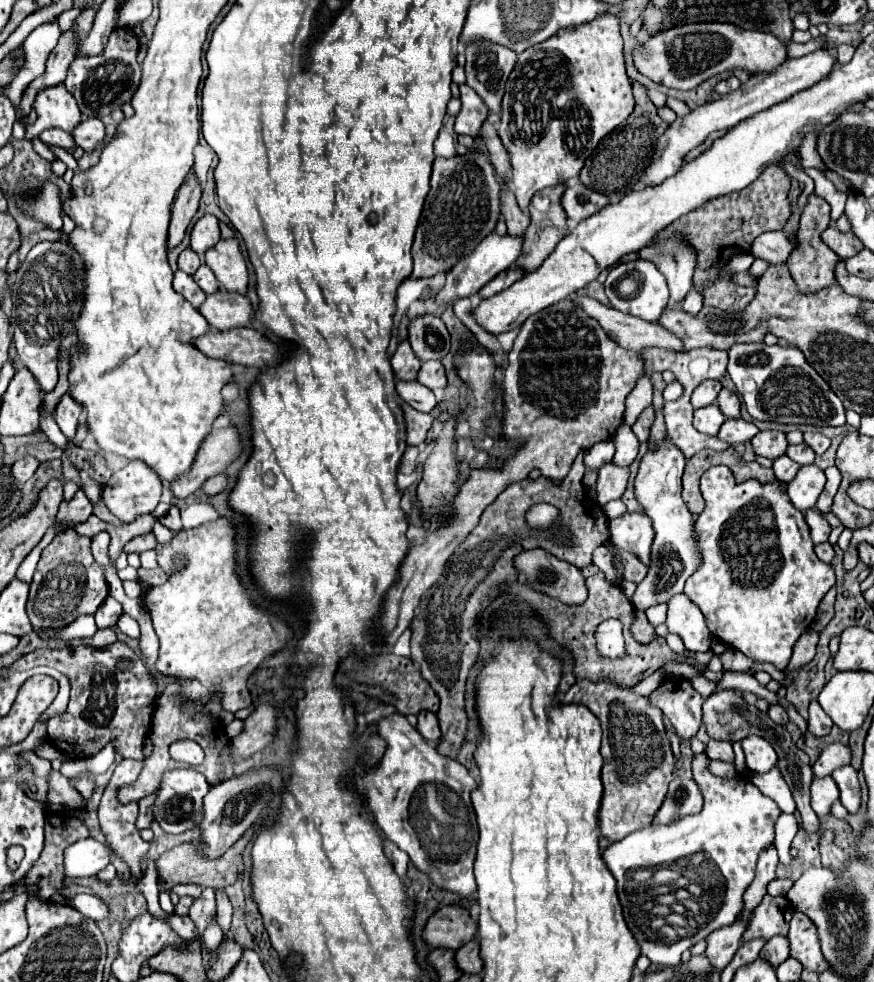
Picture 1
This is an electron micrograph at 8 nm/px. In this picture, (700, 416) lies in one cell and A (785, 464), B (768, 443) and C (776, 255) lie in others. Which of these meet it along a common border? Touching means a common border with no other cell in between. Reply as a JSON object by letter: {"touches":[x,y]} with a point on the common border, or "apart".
{"A":"apart","B":"apart","C":"apart"}

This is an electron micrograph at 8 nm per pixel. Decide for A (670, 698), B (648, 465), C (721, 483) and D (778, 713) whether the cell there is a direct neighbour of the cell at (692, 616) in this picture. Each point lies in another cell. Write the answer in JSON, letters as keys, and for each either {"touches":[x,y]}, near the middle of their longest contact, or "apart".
{"A":"apart","B":{"touches":[674,595]},"C":{"touches":[701,613]},"D":"apart"}

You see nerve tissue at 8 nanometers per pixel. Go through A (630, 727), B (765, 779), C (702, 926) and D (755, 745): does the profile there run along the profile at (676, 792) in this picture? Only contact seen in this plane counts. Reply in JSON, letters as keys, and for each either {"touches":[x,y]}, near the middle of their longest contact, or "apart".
{"A":{"touches":[662,801]},"B":"apart","C":{"touches":[688,815]},"D":"apart"}

